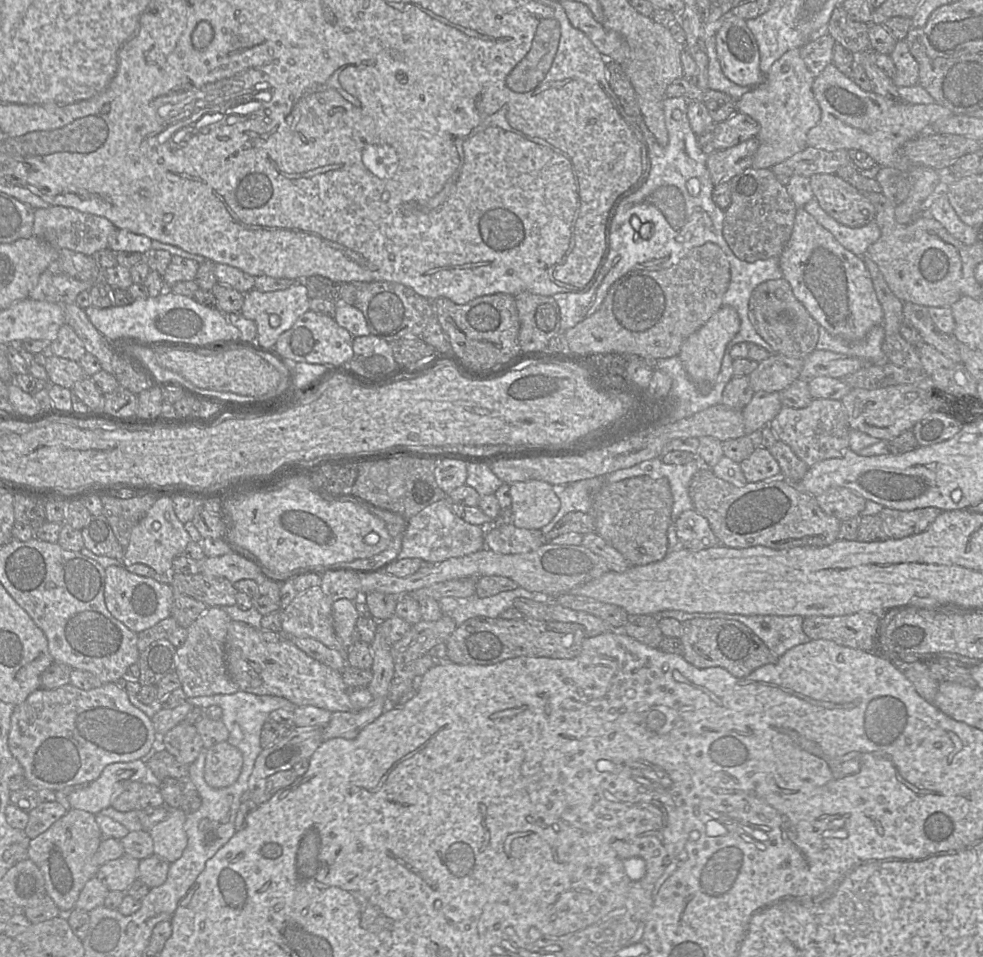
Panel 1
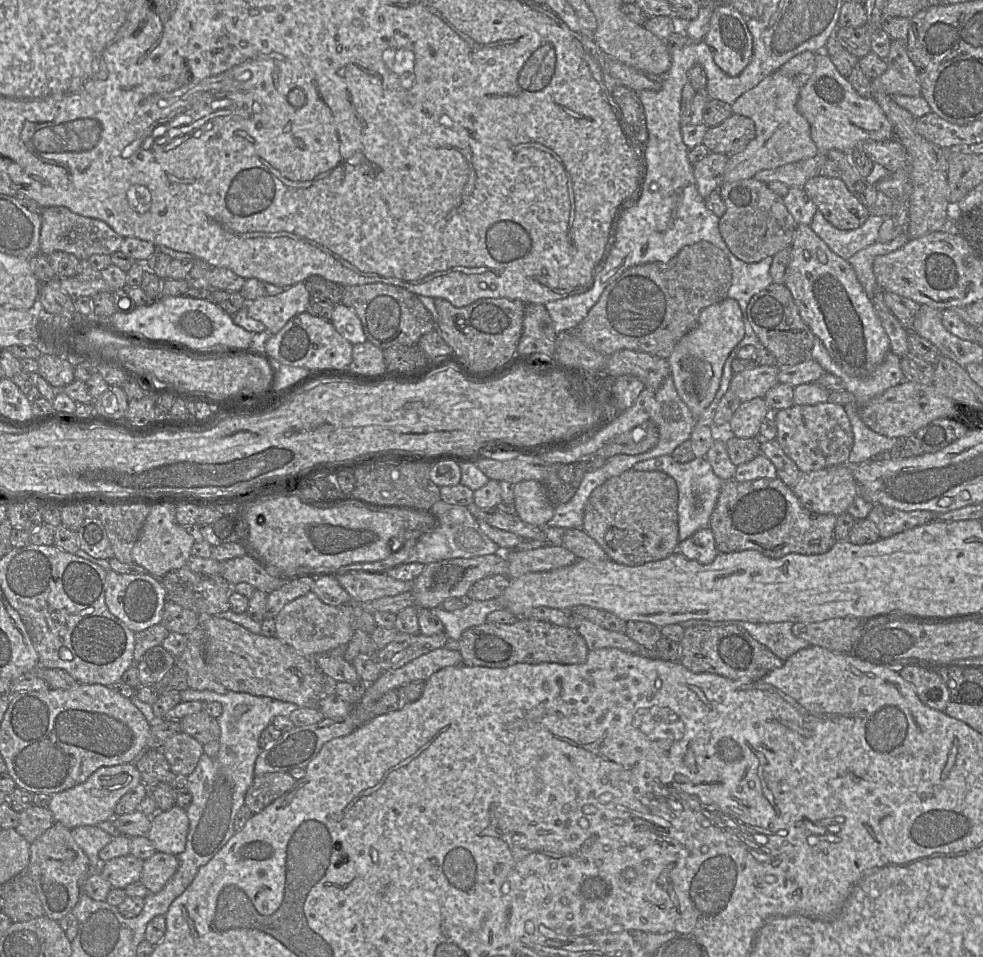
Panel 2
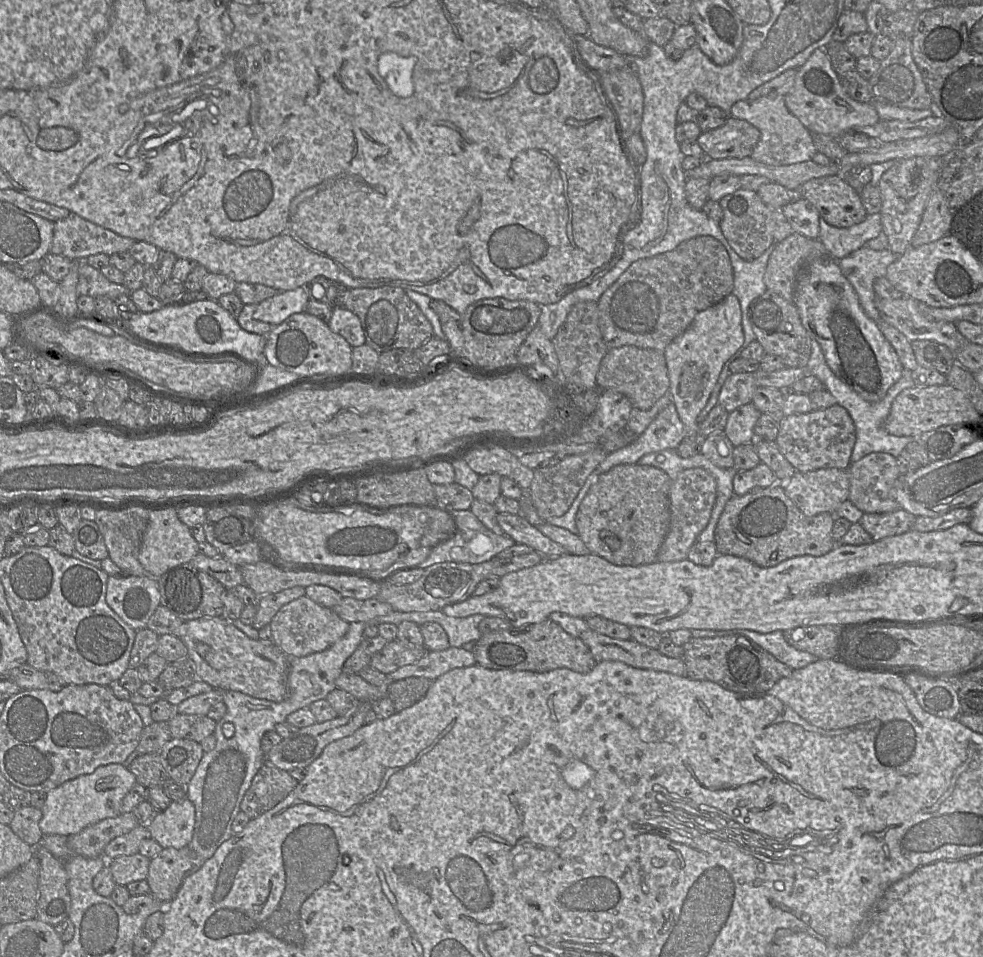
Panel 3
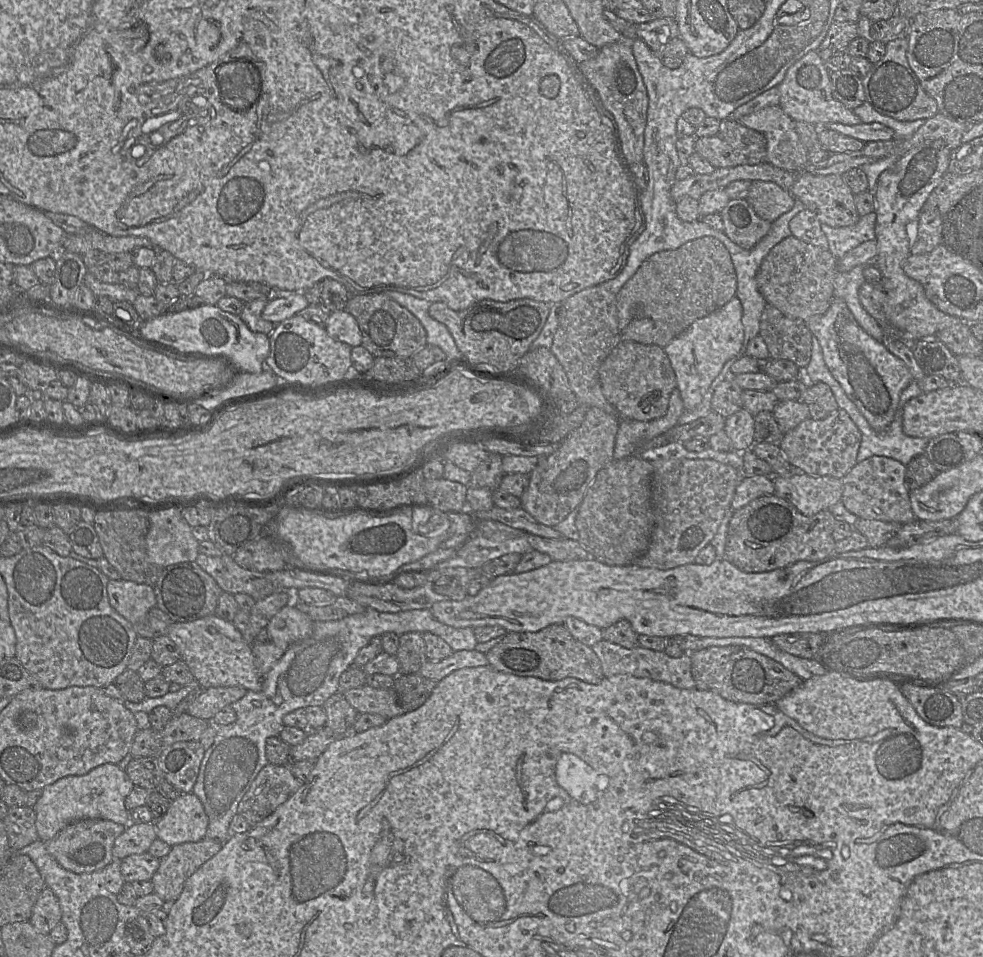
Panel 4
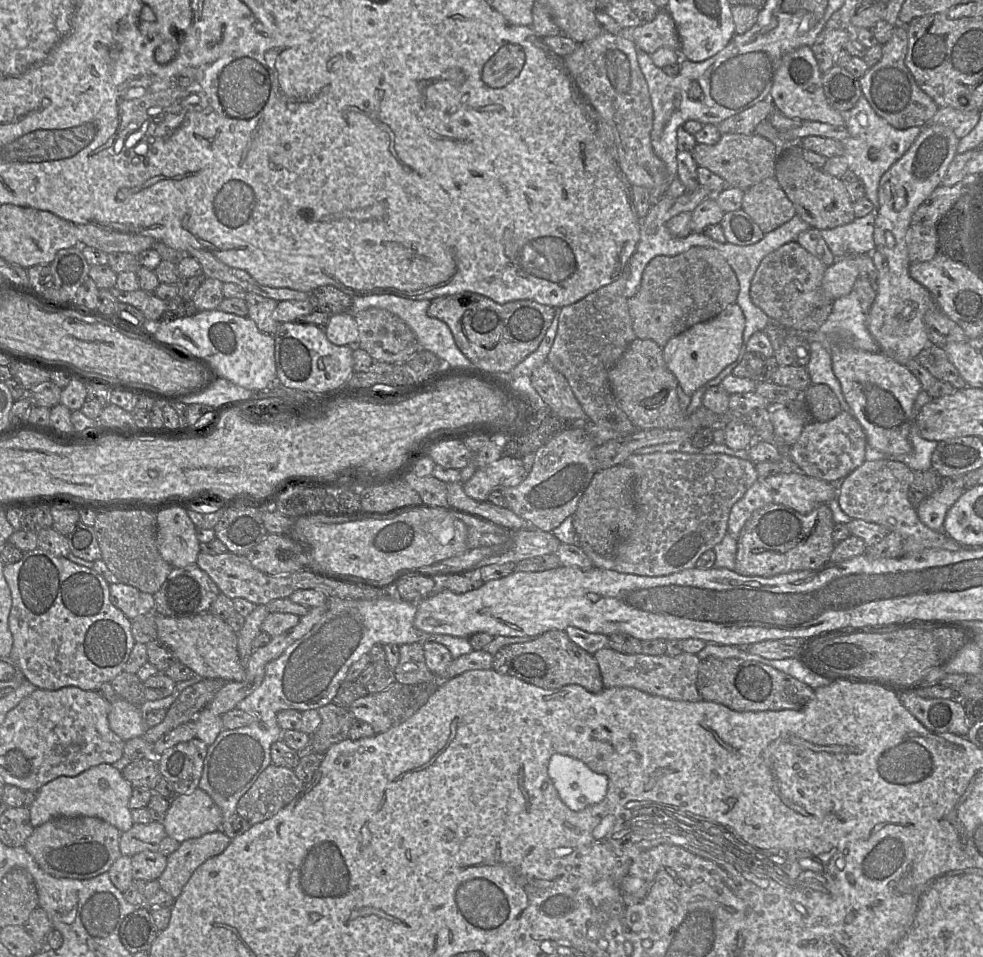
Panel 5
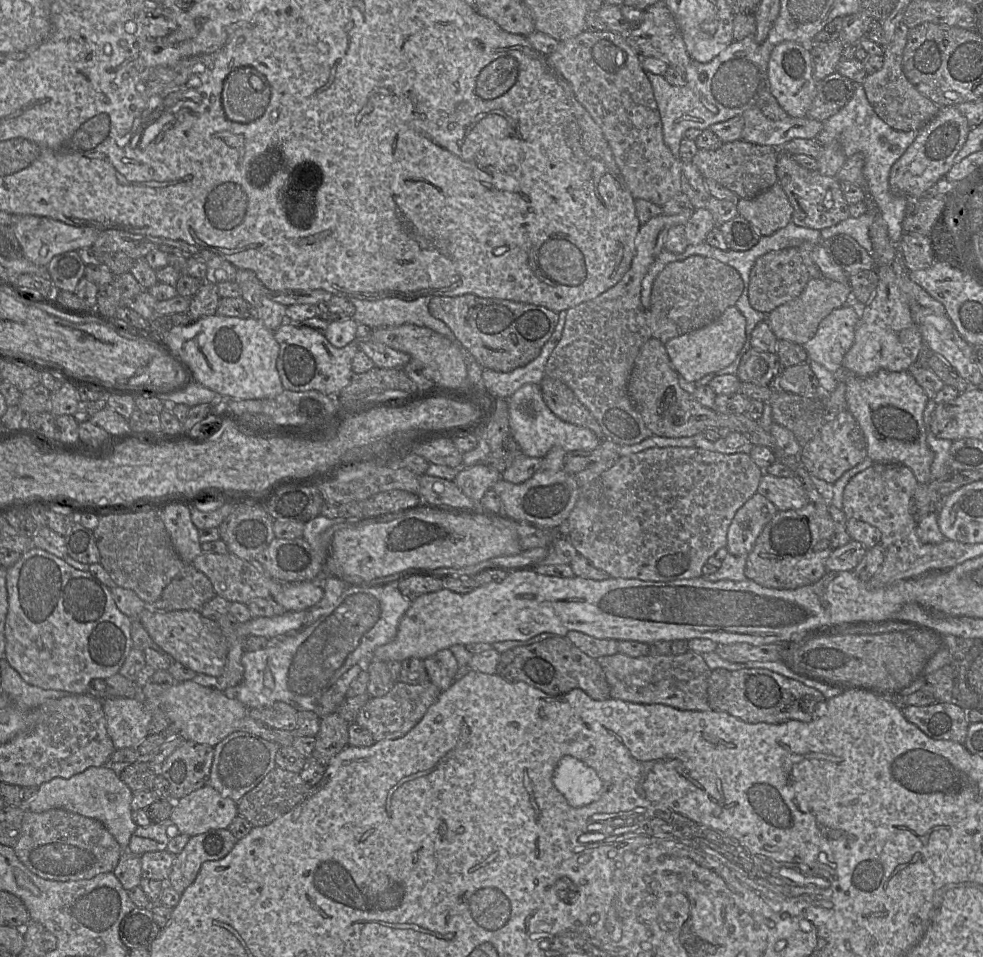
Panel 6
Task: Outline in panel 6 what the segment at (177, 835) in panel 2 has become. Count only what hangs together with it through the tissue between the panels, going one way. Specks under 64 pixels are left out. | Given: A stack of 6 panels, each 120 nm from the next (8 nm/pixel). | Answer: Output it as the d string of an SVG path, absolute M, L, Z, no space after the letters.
M206 784L174 801L169 819L178 834L196 836L210 830L227 829L237 815L237 803Z

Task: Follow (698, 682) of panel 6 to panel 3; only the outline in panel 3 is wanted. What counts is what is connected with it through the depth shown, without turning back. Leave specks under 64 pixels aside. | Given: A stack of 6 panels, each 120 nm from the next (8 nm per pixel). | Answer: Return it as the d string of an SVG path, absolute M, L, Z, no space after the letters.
M591 629L583 632L580 639L589 647L597 663L606 660L620 661L635 668L687 676L683 658L667 657L657 649L635 640L611 638Z

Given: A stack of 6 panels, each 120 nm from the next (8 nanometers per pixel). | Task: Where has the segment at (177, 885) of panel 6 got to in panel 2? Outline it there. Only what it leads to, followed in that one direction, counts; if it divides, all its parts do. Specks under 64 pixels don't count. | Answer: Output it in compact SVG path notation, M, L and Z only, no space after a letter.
M156 852L144 860L140 882L151 894L161 891L177 871L179 862L177 856Z

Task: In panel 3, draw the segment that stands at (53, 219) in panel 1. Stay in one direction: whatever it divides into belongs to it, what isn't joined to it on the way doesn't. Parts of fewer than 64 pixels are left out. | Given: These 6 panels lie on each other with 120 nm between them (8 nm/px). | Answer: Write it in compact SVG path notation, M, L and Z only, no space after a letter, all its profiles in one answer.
M74 212L54 223L50 253L71 260L85 260L88 256L104 253L128 252L136 240L103 228Z

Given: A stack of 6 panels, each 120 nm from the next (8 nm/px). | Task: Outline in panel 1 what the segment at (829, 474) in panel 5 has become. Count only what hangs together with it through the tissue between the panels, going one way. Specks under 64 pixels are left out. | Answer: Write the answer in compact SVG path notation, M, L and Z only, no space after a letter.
M813 399L804 408L782 406L770 427L778 440L786 443L808 467L841 456L849 448L850 428L844 407L840 400Z

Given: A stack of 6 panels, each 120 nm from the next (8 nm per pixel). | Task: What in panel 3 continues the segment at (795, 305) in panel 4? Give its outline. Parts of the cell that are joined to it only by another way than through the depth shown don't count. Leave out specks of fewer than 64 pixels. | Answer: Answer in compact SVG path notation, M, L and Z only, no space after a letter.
M793 233L780 241L772 251L766 271L764 283L766 288L780 295L788 301L793 300L798 272L811 260L831 257L828 250L818 239L810 239L801 234Z

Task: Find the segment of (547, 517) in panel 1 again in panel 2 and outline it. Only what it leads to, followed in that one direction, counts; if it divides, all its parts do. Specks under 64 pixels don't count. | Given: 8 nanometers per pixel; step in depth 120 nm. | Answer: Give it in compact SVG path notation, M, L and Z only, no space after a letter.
M524 480L516 483L513 502L516 515L531 525L546 527L547 522L554 515L554 506L540 481Z

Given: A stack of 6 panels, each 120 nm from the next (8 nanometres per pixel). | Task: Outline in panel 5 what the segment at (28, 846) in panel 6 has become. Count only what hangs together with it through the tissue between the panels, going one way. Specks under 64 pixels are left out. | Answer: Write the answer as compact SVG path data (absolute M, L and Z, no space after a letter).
M57 817L34 828L24 847L38 866L53 877L90 879L107 872L121 856L121 833L115 826L100 818Z

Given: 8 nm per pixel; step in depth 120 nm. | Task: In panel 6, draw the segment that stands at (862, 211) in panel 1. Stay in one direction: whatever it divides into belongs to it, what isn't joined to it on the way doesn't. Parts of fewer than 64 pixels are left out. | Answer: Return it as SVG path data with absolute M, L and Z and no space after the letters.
M779 150L776 174L789 203L793 207L791 222L798 226L822 230L838 224L850 217L849 204L836 177L825 176L817 170L809 170L800 166L790 155Z

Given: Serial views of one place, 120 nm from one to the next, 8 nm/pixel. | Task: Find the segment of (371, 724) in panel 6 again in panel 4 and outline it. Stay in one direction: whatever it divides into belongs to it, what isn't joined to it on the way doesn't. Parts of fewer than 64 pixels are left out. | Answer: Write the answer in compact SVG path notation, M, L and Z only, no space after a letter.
M365 684L347 690L344 696L359 713L379 714L387 720L405 713L393 688L377 689Z

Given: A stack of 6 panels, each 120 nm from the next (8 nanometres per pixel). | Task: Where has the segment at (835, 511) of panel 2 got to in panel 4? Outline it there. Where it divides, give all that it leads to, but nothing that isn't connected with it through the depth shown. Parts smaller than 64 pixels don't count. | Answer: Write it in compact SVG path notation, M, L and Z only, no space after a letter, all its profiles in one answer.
M807 473L790 477L772 476L774 494L790 502L805 516L828 510L843 494L842 479L833 476L812 476Z

